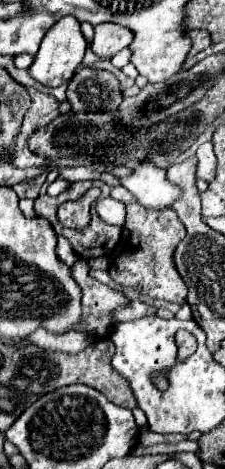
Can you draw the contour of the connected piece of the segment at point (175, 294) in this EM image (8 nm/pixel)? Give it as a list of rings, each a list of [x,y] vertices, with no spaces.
[[[114,187],[112,197],[122,201],[126,205],[126,229],[130,231],[128,245],[118,259],[112,261],[110,265],[110,277],[114,277],[116,283],[132,283],[140,291],[150,291],[156,295],[164,295],[158,299],[174,301],[174,303],[184,303],[186,301],[186,285],[182,277],[178,275],[172,253],[178,241],[184,237],[186,229],[176,217],[176,211],[164,209],[164,211],[150,211],[144,209],[132,193],[128,193],[124,187]]]

